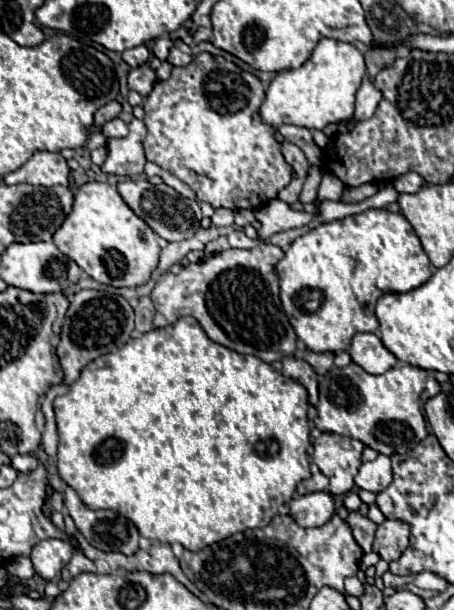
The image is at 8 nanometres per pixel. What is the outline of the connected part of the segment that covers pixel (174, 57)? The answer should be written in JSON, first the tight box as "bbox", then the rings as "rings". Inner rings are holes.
{"bbox":[167,47,193,67],"rings":[[[173,47],[173,49],[171,49],[171,53],[169,53],[169,57],[167,57],[167,63],[171,63],[171,65],[177,65],[177,67],[189,65],[191,61],[193,61],[193,55],[187,55],[187,53],[179,51],[177,47]]]}

